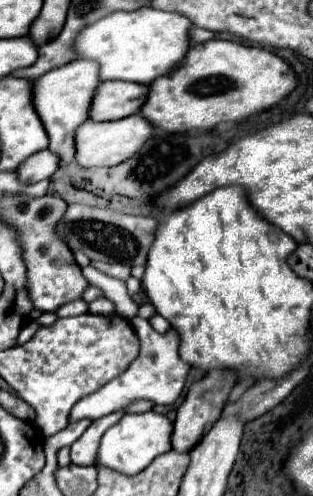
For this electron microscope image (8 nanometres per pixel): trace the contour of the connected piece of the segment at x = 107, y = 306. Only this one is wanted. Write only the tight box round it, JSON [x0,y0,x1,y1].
[89,296,115,316]

